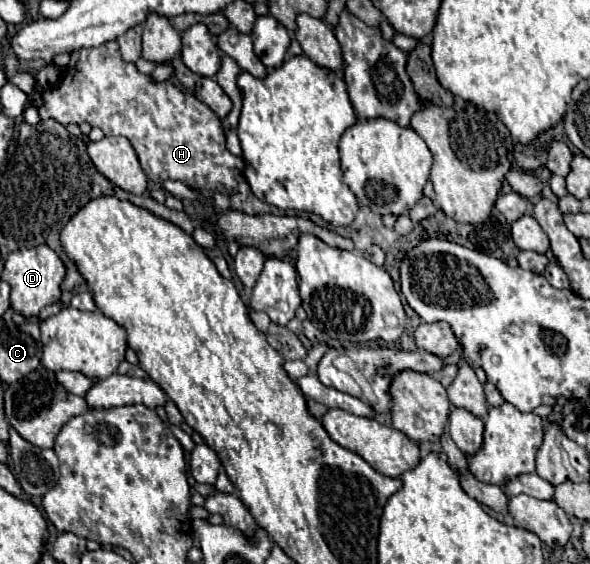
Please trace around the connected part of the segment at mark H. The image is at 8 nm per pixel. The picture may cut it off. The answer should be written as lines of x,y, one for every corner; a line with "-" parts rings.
117,40
105,42
97,48
83,48
79,62
71,70
71,78
67,72
63,76
63,80
59,82
59,86
41,92
41,100
43,100
43,104
37,108
41,120
53,118
63,126
87,122
89,126
101,128
105,132
105,136
109,136
109,134
125,136
131,142
131,146
135,148
143,172
153,182
179,180
179,182
187,184
189,188
197,190
199,194
203,194
203,190
205,190
209,194
221,192
225,196
231,196
237,190
239,182
235,176
243,174
245,160
241,156
233,156
227,150
225,126
223,126
221,118
207,104
197,100
193,94
179,90
169,80
155,82
151,76
141,74
135,64
123,62
121,54
119,54

